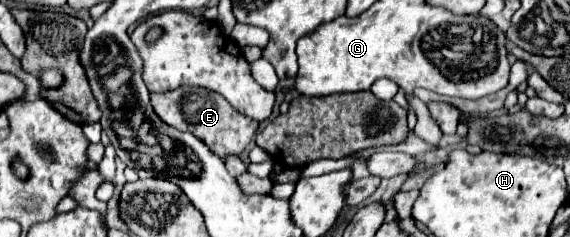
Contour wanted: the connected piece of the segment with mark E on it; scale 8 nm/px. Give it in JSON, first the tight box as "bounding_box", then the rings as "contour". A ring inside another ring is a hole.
{"bounding_box":[150,86,258,160],"contour":[[[180,86],[170,92],[160,92],[160,94],[150,94],[150,102],[154,112],[170,124],[172,128],[180,132],[190,132],[198,140],[202,140],[212,154],[216,154],[220,160],[226,160],[226,156],[234,154],[238,156],[252,140],[258,122],[240,114],[236,108],[230,106],[230,102],[220,96],[218,92],[206,90],[206,88],[194,88],[194,86]]]}

